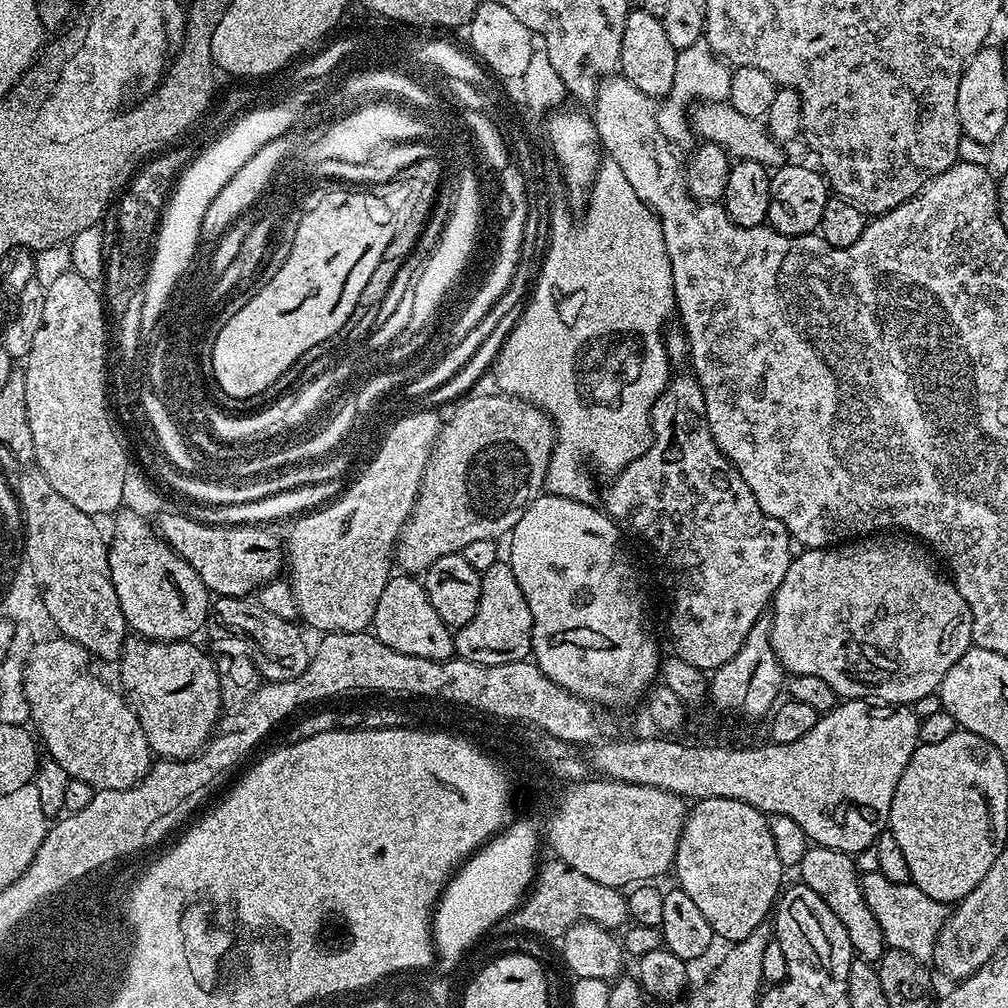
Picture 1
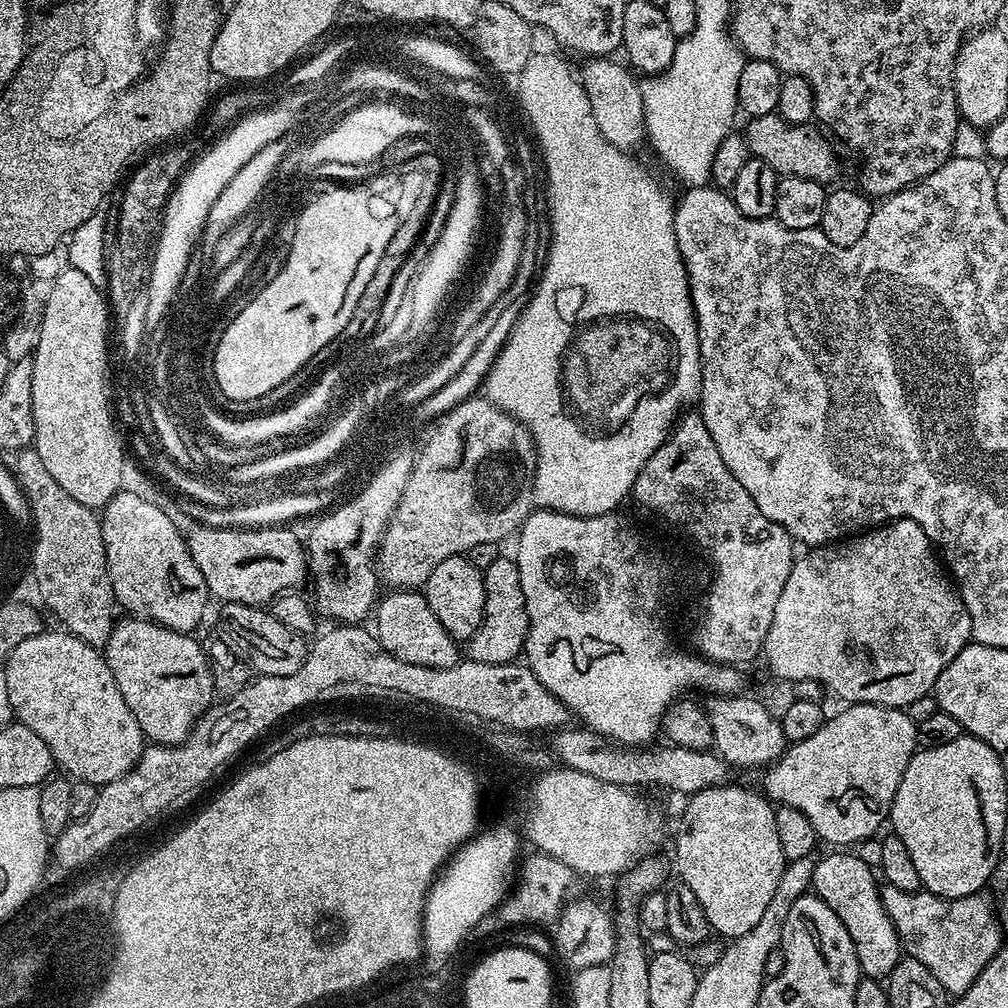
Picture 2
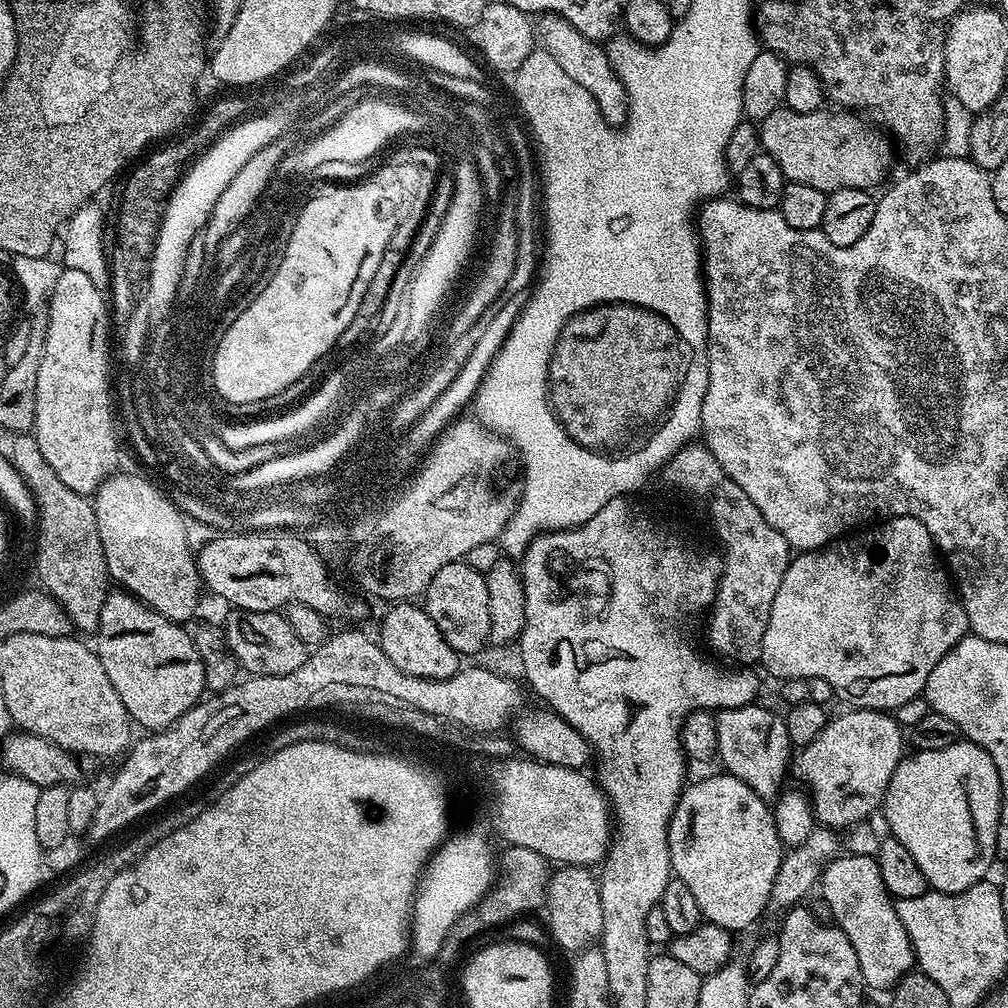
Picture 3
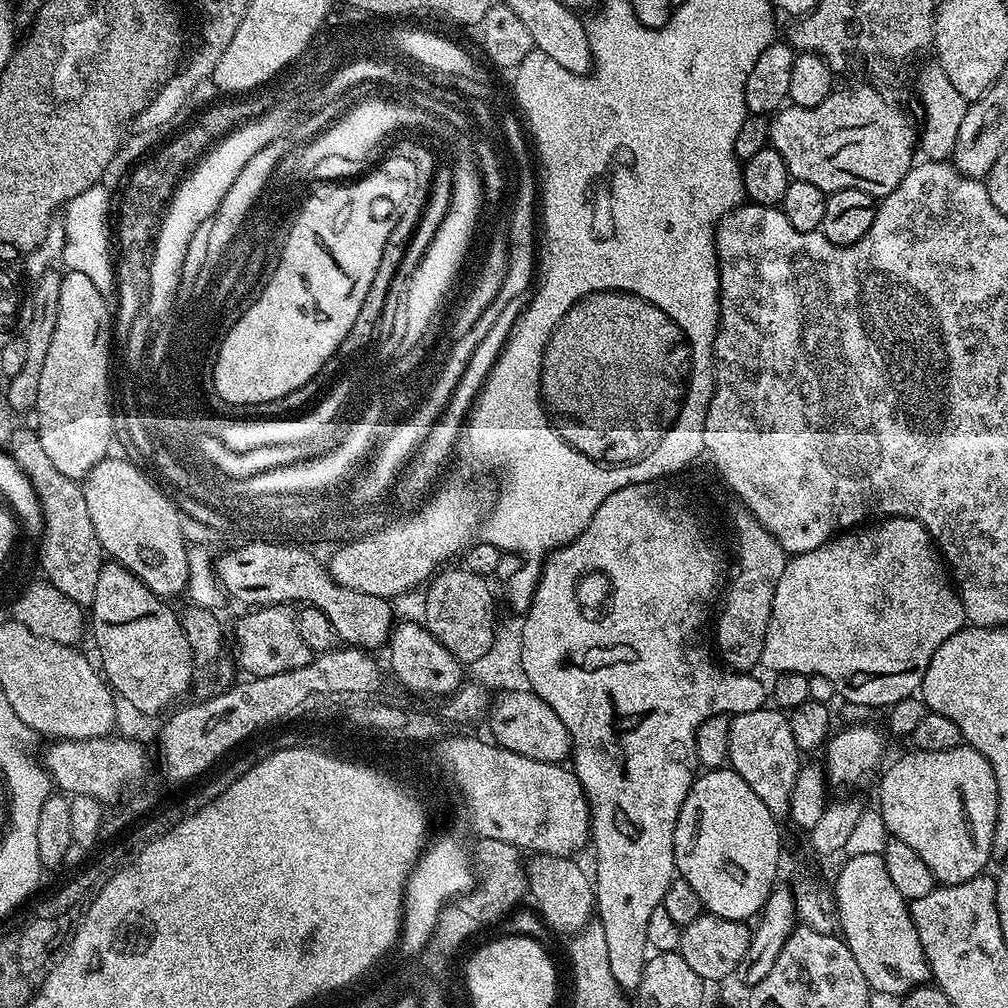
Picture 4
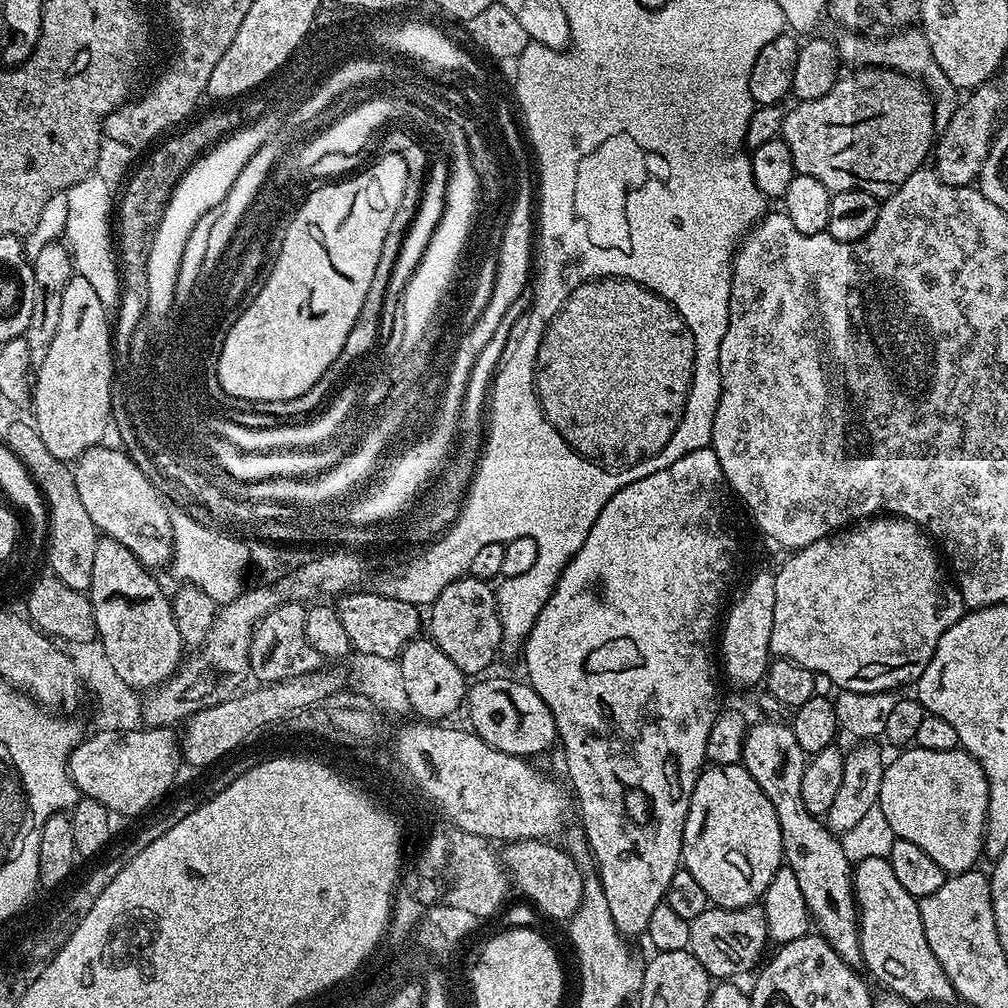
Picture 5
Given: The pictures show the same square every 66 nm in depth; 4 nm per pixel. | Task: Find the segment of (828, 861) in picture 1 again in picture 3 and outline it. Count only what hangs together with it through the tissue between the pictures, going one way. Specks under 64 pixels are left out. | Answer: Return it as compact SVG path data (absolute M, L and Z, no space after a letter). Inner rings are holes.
M837 855L824 868L818 892L824 895L824 904L832 911L831 919L841 928L858 954L858 966L865 985L891 989L907 972L913 971L914 957L911 940L896 913L893 897L889 896L878 874L878 862L870 856Z

